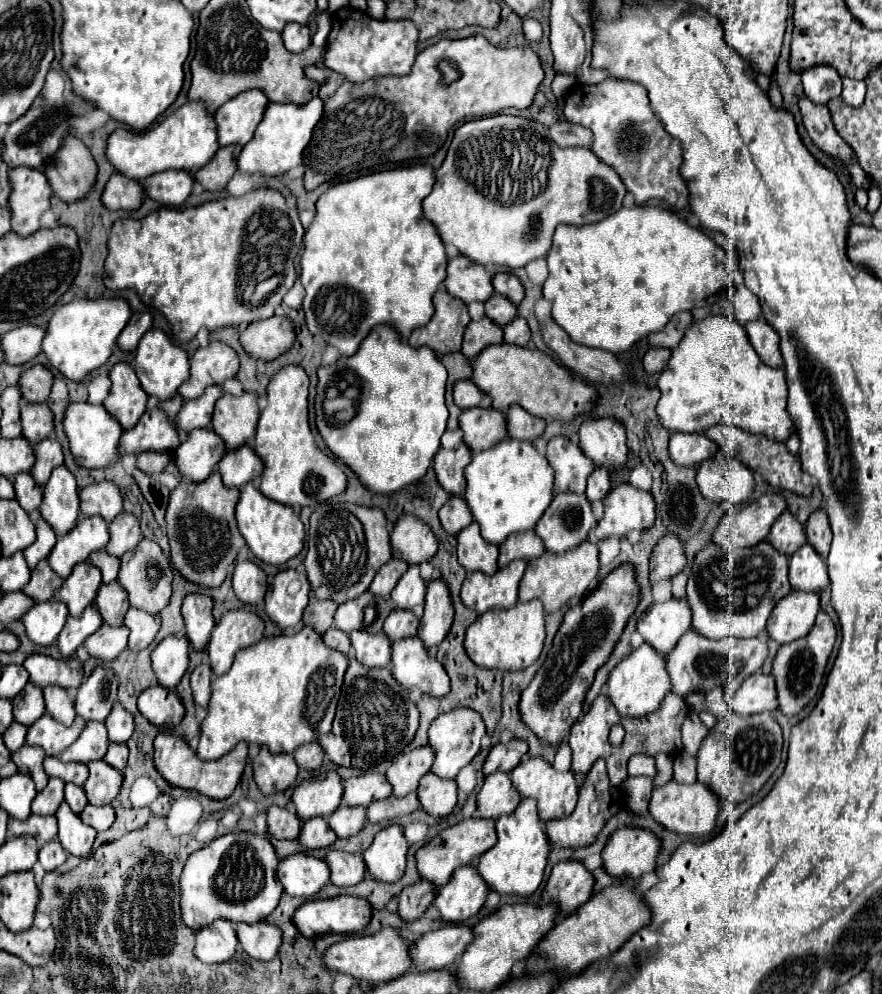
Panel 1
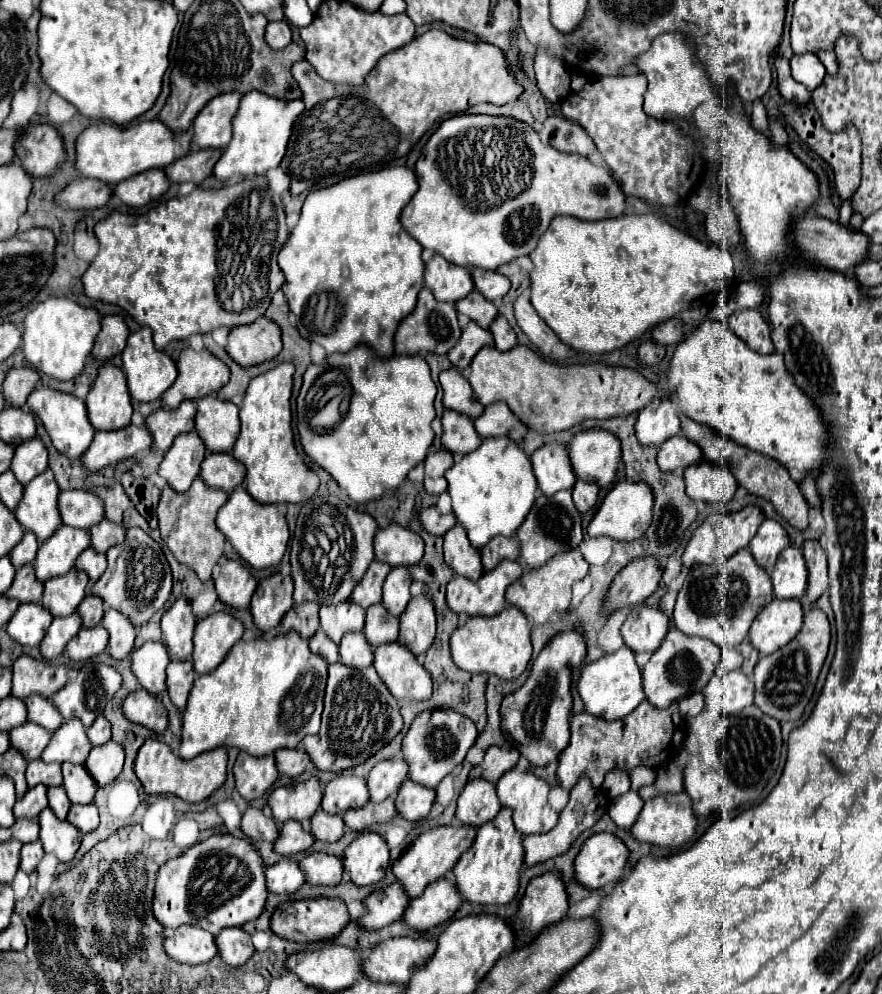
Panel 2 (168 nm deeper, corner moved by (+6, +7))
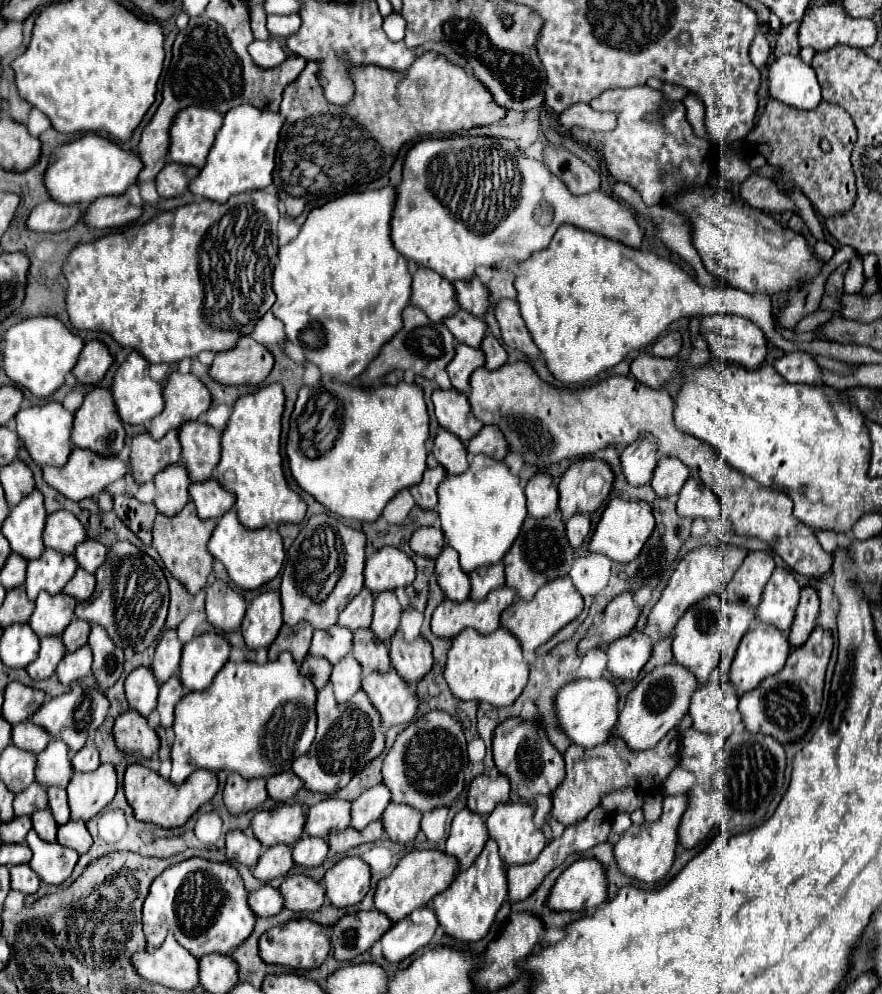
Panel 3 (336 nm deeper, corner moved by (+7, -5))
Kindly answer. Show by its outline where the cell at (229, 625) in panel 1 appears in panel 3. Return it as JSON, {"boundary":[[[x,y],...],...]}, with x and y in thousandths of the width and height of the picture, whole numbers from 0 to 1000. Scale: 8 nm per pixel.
{"boundary":[[[238,635],[220,641],[206,653],[204,667],[204,683],[211,689],[211,695],[229,695],[234,693],[245,677],[254,671],[261,661],[261,647]]]}

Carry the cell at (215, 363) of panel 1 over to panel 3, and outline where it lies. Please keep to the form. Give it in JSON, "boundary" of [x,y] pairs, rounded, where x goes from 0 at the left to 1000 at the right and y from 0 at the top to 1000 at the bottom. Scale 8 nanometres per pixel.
{"boundary":[[[195,373],[186,389],[188,409],[170,426],[172,440],[181,442],[193,432],[204,430],[211,424],[224,422],[240,407],[240,395],[220,375]]]}

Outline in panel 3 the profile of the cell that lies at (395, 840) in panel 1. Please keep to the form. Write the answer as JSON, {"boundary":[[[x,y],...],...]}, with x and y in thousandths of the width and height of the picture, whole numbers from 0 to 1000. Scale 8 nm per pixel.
{"boundary":[[[390,862],[370,876],[365,888],[381,912],[406,910],[420,894],[420,870],[408,862]]]}

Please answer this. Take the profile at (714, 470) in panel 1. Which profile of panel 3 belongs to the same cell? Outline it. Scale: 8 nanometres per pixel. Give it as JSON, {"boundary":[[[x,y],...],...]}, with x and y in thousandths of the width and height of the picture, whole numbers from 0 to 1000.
{"boundary":[[[782,480],[769,498],[766,514],[771,516],[771,520],[782,520],[782,522],[789,522],[789,520],[814,522],[816,520],[816,504],[807,496],[805,490],[800,490],[791,482]]]}

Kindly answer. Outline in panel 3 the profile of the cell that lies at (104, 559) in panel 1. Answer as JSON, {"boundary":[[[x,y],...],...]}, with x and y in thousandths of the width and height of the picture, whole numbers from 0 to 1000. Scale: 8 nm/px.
{"boundary":[[[88,572],[86,578],[73,591],[73,597],[86,601],[88,605],[95,605],[95,603],[104,601],[107,591],[109,591],[109,580],[104,576],[98,576],[95,572]]]}

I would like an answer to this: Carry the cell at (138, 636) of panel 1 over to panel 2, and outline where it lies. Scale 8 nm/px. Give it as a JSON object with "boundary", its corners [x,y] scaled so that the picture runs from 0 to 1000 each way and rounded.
{"boundary":[[[121,613],[115,629],[124,635],[124,649],[121,649],[124,659],[133,665],[142,663],[149,657],[153,645],[153,633],[146,627],[146,623],[133,617],[130,613]]]}

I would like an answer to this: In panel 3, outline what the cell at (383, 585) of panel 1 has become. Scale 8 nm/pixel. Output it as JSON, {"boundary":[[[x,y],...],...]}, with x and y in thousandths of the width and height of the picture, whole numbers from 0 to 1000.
{"boundary":[[[410,593],[395,609],[392,613],[385,617],[383,627],[404,635],[408,631],[417,631],[422,625],[422,617],[424,617],[424,599],[420,593]]]}

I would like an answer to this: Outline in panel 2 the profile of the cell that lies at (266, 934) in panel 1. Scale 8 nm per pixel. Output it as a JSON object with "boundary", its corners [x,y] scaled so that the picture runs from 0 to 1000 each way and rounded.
{"boundary":[[[271,933],[253,935],[246,943],[246,955],[248,963],[260,973],[273,973],[282,967],[282,963],[289,959],[282,939],[278,939]]]}

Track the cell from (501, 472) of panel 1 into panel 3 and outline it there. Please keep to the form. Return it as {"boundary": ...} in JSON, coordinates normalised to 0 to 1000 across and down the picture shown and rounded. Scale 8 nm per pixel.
{"boundary":[[[540,458],[528,476],[508,478],[499,486],[497,516],[506,544],[519,554],[522,568],[528,576],[569,564],[599,518],[590,480],[580,478],[574,466],[553,458]]]}

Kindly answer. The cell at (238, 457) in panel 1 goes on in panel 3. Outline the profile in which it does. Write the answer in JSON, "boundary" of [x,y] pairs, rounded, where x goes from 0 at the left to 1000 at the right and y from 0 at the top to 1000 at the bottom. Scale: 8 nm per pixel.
{"boundary":[[[245,482],[218,486],[215,502],[220,504],[227,522],[247,522],[268,506],[268,500],[261,494],[249,492],[249,486]]]}

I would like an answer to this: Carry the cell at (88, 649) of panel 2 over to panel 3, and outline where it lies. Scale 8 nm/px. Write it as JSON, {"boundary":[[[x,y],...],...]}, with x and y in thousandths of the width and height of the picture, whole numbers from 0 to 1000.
{"boundary":[[[100,649],[86,653],[84,657],[75,657],[73,663],[68,665],[66,673],[63,673],[66,685],[73,689],[79,689],[82,685],[102,679],[104,677],[104,665],[107,665],[107,659],[104,659],[104,653]]]}

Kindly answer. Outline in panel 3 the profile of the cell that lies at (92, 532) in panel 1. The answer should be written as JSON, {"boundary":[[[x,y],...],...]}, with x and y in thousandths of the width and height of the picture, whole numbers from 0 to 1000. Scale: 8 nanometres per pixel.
{"boundary":[[[52,552],[52,556],[45,562],[32,564],[29,578],[32,601],[39,605],[45,595],[54,595],[59,599],[68,597],[86,576],[86,572],[88,564],[84,558],[73,558],[63,552]]]}

